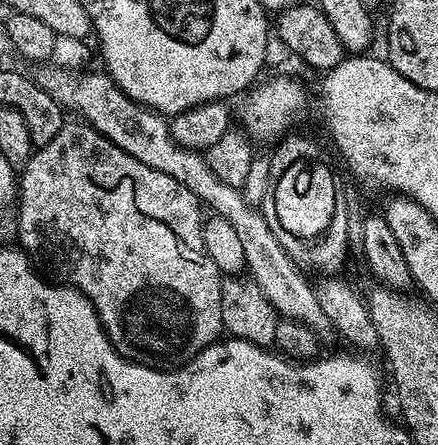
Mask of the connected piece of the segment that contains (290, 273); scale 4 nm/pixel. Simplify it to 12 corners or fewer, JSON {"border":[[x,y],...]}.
{"border":[[42,66],[32,79],[136,162],[176,178],[232,222],[279,317],[326,342],[307,273],[261,207],[172,138],[105,71]]}

